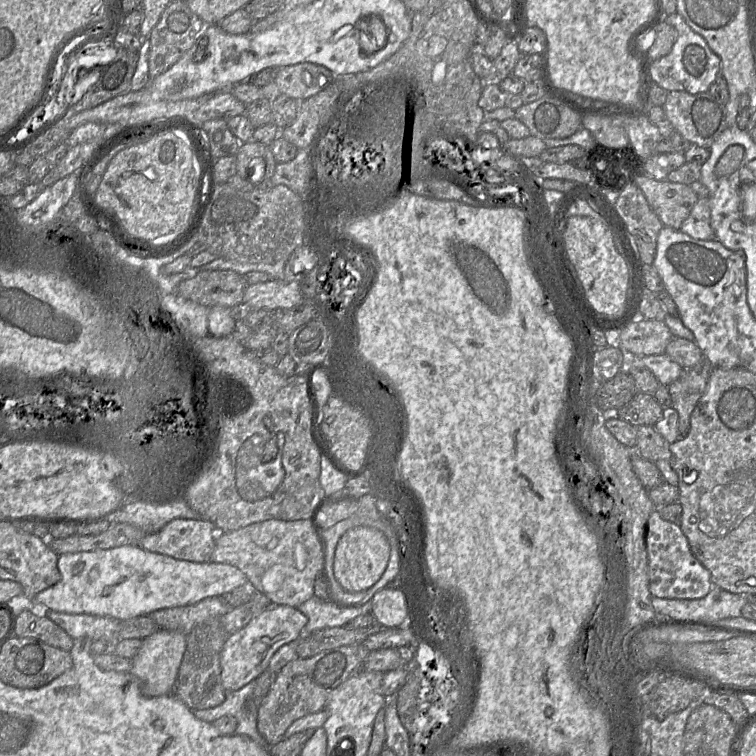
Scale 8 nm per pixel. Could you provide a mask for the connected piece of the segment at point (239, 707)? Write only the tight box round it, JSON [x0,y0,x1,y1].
[193,680,269,750]

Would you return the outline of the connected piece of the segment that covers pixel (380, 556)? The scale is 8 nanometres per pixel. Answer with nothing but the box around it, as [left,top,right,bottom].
[333,526,390,592]

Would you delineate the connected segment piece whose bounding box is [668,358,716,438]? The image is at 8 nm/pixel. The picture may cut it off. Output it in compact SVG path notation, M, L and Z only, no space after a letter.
M705 358L692 368L684 369L681 376L668 385L671 407L679 414L678 429L680 438L684 438L690 428L690 416L697 402L705 392L709 376L713 370Z

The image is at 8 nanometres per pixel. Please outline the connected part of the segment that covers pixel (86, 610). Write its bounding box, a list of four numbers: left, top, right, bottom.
[35,546,248,621]

